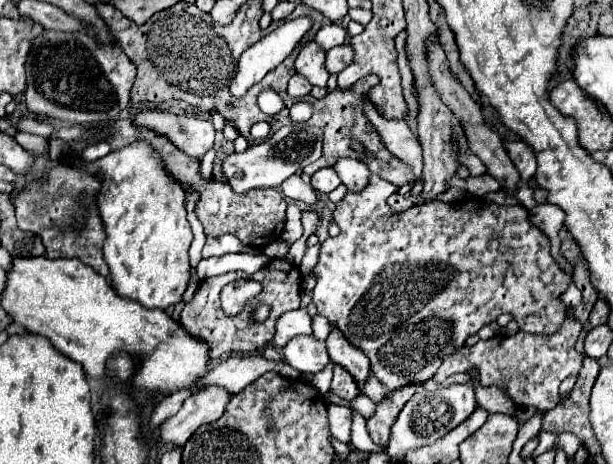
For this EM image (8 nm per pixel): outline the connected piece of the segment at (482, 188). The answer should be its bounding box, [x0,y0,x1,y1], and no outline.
[449,174,501,196]

